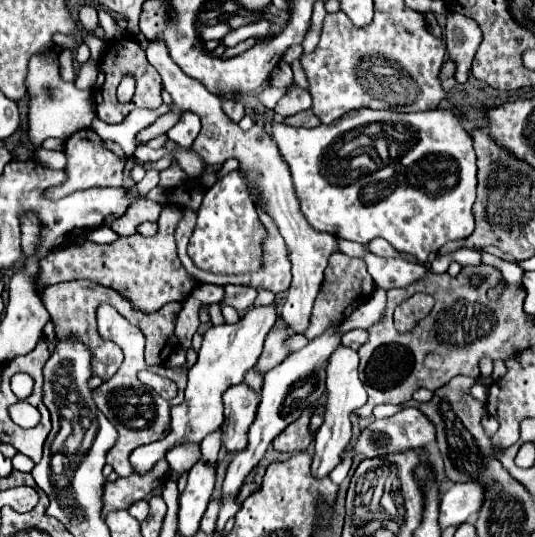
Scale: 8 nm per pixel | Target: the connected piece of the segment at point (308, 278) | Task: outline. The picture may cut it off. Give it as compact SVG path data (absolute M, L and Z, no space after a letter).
M175 65L175 105L179 109L193 111L201 117L201 133L193 141L191 151L195 151L205 165L221 165L227 159L237 159L243 181L247 183L247 187L255 189L253 193L257 197L259 207L273 219L281 237L285 239L289 261L293 265L293 281L281 311L281 319L295 333L305 333L309 327L315 297L323 281L323 269L327 267L327 259L339 251L337 239L325 231L313 229L307 223L305 215L301 213L299 197L295 195L295 189L293 189L289 165L281 157L273 137L267 135L259 125L253 125L249 131L243 131L237 123L231 123L231 119L223 115L221 99L211 95L197 79L185 75L177 65Z

